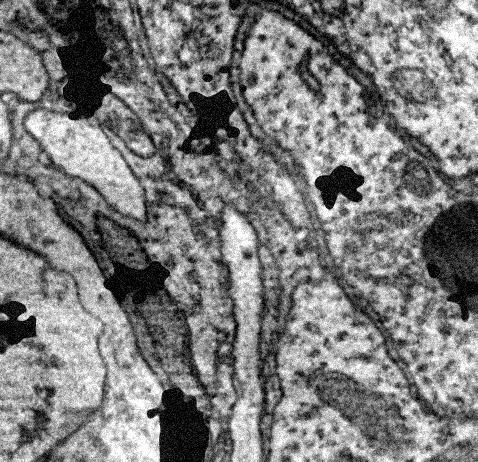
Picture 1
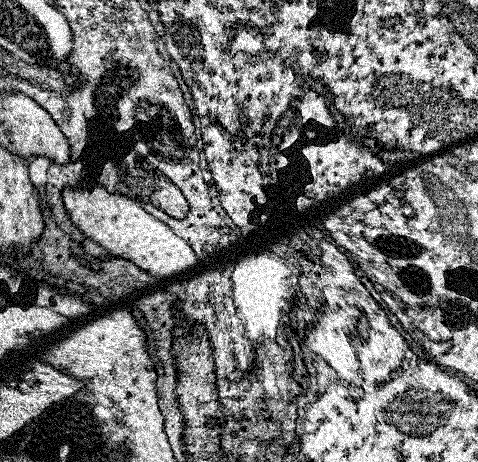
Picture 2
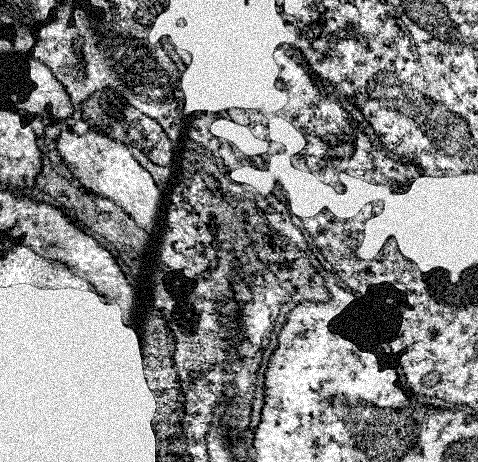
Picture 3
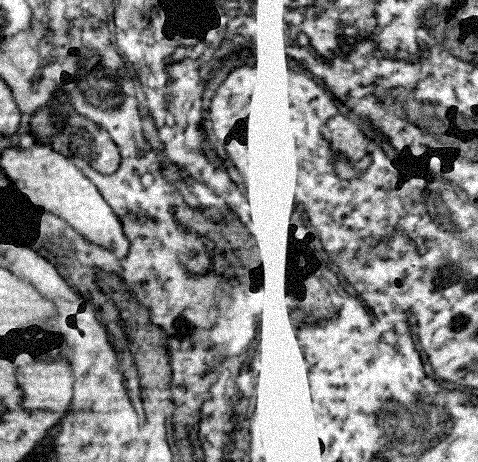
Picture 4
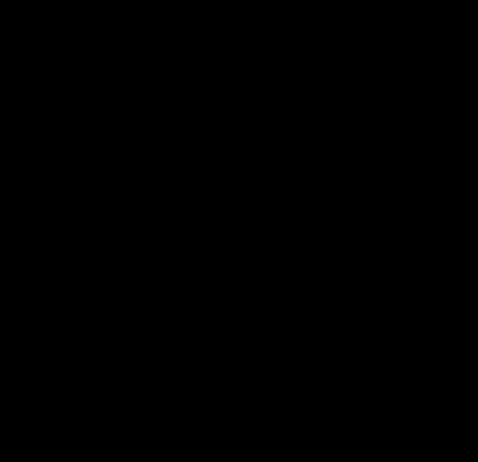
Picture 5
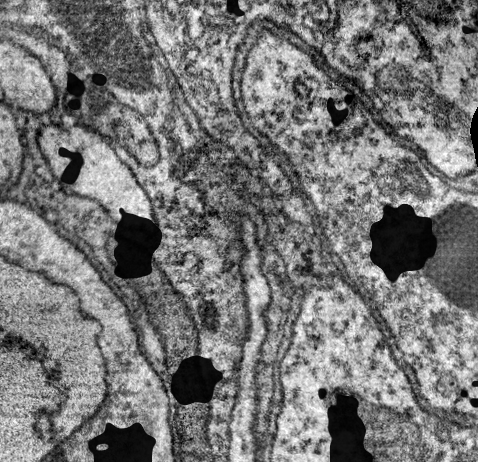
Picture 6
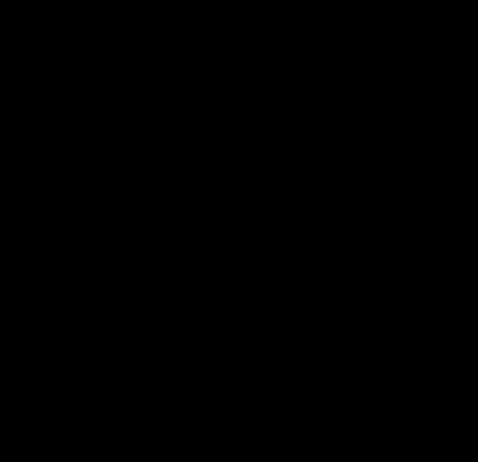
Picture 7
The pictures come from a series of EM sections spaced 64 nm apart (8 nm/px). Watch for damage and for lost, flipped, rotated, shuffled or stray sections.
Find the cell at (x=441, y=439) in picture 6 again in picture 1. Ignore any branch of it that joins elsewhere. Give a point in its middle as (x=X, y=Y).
(x=352, y=429)

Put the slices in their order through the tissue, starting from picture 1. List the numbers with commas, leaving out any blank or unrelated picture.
1, 6, 3, 4, 2

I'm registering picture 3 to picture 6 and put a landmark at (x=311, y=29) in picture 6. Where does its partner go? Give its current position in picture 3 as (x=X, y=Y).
(x=290, y=21)

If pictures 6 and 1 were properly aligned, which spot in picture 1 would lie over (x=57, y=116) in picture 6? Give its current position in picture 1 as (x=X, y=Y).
(x=49, y=107)

